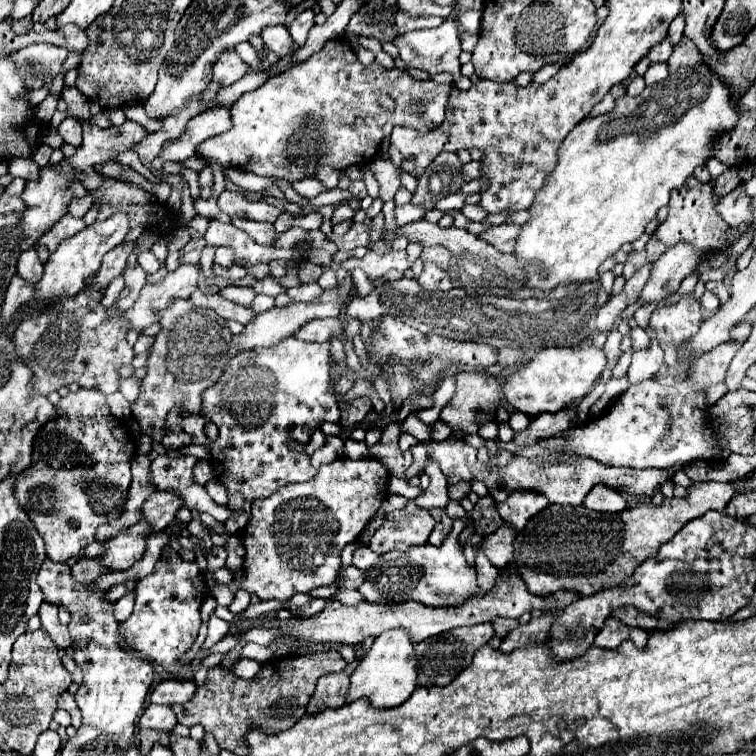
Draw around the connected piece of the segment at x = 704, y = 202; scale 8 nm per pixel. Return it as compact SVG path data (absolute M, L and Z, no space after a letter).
M690 176L686 180L686 184L678 190L674 190L674 194L670 196L670 214L666 218L664 224L658 226L658 230L652 234L650 242L646 244L646 248L642 252L630 252L628 262L624 264L624 278L630 278L638 268L642 268L644 264L652 264L656 262L670 246L678 244L678 242L688 242L692 244L698 252L702 254L712 254L716 250L722 250L728 244L728 238L736 232L736 234L746 234L748 226L728 226L724 220L718 218L718 212L714 210L714 202L716 198L712 196L712 186L710 184L702 184L698 182L694 176Z

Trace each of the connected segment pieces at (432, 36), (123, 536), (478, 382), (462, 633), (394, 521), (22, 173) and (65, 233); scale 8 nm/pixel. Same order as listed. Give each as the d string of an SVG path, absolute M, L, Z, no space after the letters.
M444 20L444 24L440 24L434 30L416 30L416 32L406 32L402 36L396 36L392 40L400 52L400 58L406 62L408 68L416 68L416 70L424 70L428 74L438 74L438 72L450 72L454 76L454 86L460 90L470 88L470 80L464 78L460 74L460 38L458 38L458 26L454 20Z
M138 522L122 532L118 532L114 538L104 542L104 554L98 556L104 568L108 570L128 570L138 562L146 552L146 540L144 536L144 522Z
M460 372L456 374L456 392L452 400L442 408L440 420L452 428L454 438L464 438L466 434L478 434L482 424L496 420L494 416L500 400L502 400L500 384L494 376L486 376L480 372Z
M486 622L486 624L470 626L470 628L454 628L416 644L414 654L418 662L418 678L416 678L418 686L446 686L448 682L452 682L458 676L458 672L462 672L472 662L474 652L480 646L488 644L492 636L494 636L492 624Z
M410 500L402 510L386 514L384 524L370 538L370 548L376 554L386 554L390 550L408 550L410 546L426 544L432 528L434 518L430 512Z
M12 158L10 160L10 174L16 178L26 180L38 180L40 178L40 166L32 158Z
M66 214L66 216L62 216L62 220L56 222L46 234L42 234L42 238L38 238L36 246L46 246L50 252L54 252L62 240L70 238L72 234L76 234L76 232L82 230L84 226L86 226L84 220L76 220L76 218L72 218L70 214Z

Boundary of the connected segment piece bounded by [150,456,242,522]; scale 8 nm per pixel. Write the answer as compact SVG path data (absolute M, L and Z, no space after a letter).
M158 456L150 466L150 484L156 490L175 492L182 500L184 508L196 512L208 512L218 522L226 522L242 512L242 508L232 510L230 506L216 506L207 494L204 486L194 482L192 468L196 464L194 456Z

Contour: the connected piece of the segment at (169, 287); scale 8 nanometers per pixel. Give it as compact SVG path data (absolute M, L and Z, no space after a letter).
M180 264L178 270L166 274L156 284L146 284L140 290L138 300L126 310L128 330L144 332L148 326L158 322L158 310L168 308L178 298L188 298L198 286L198 268L194 264Z

